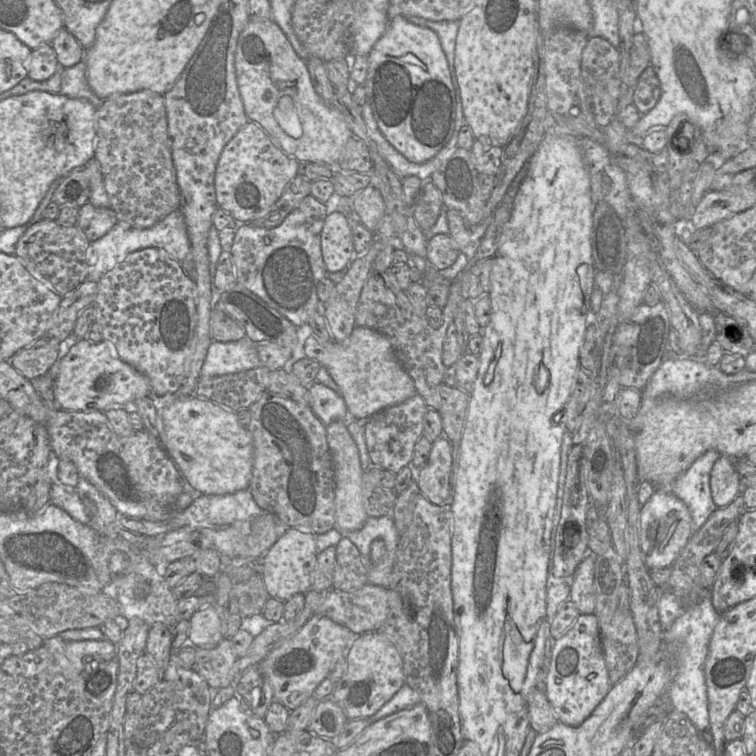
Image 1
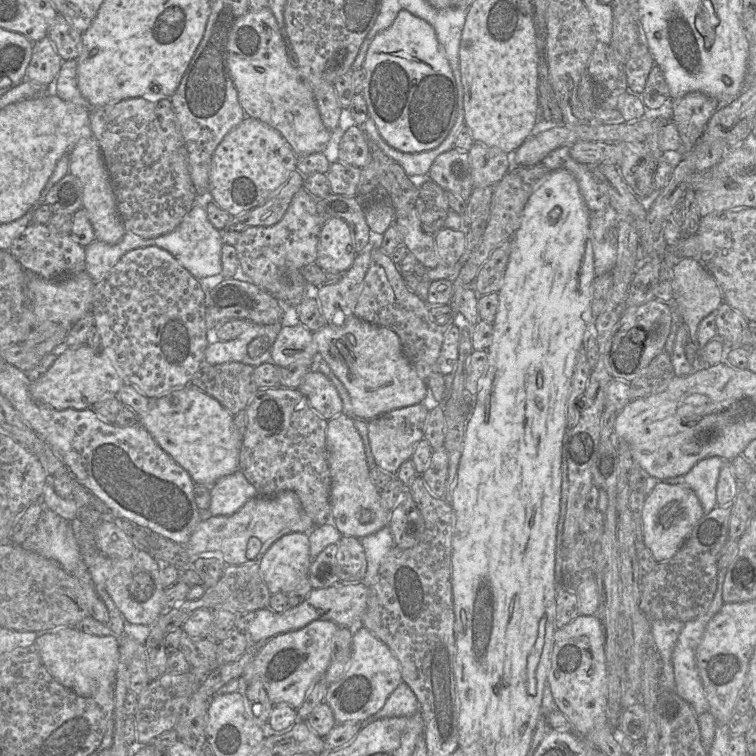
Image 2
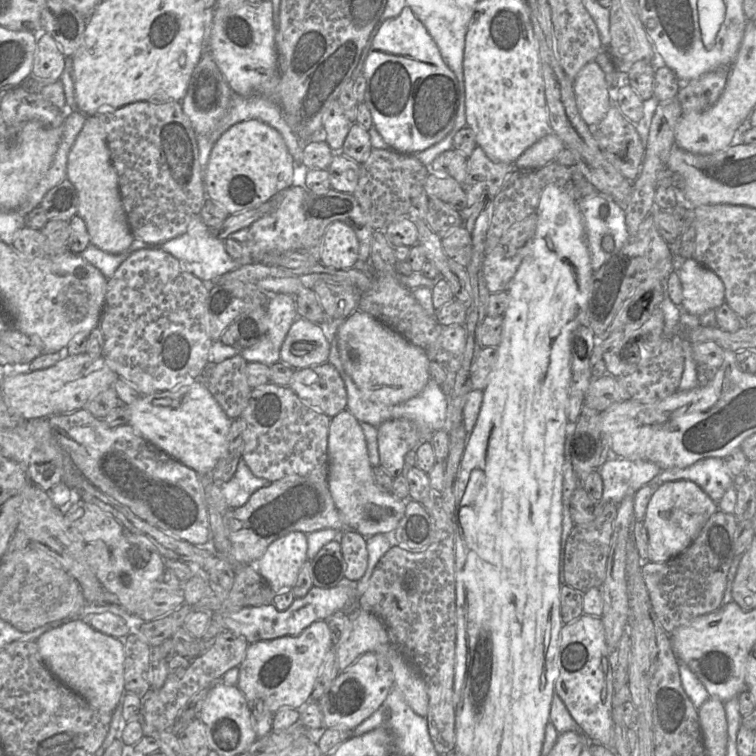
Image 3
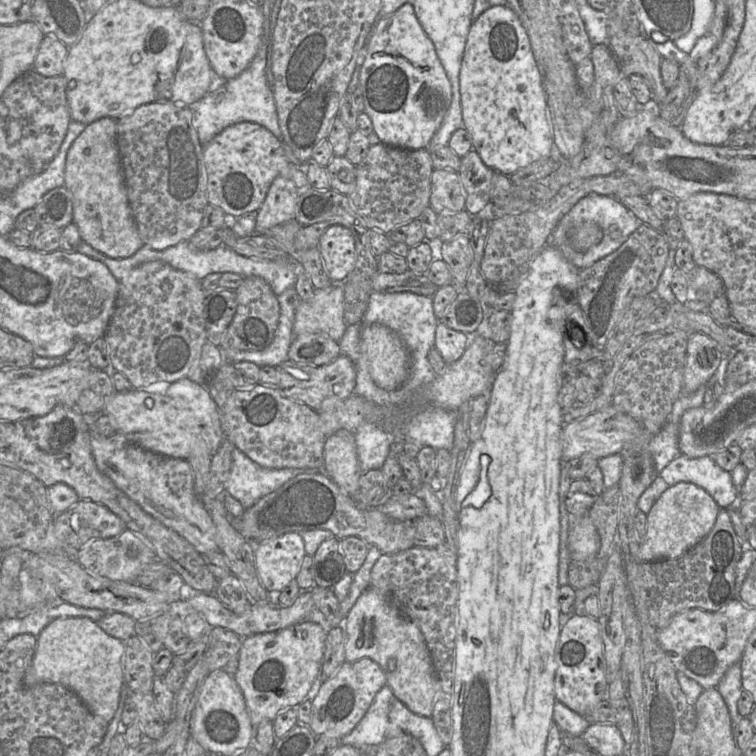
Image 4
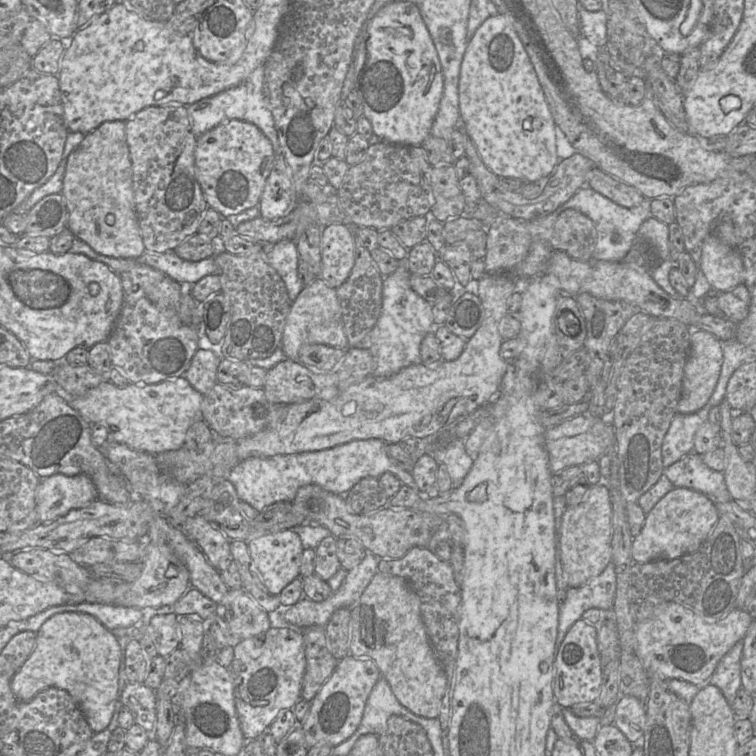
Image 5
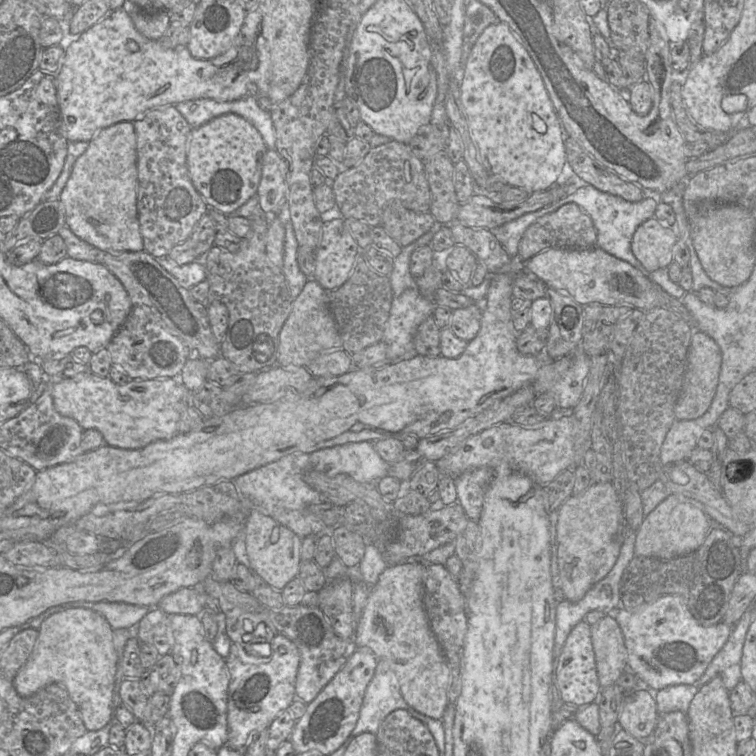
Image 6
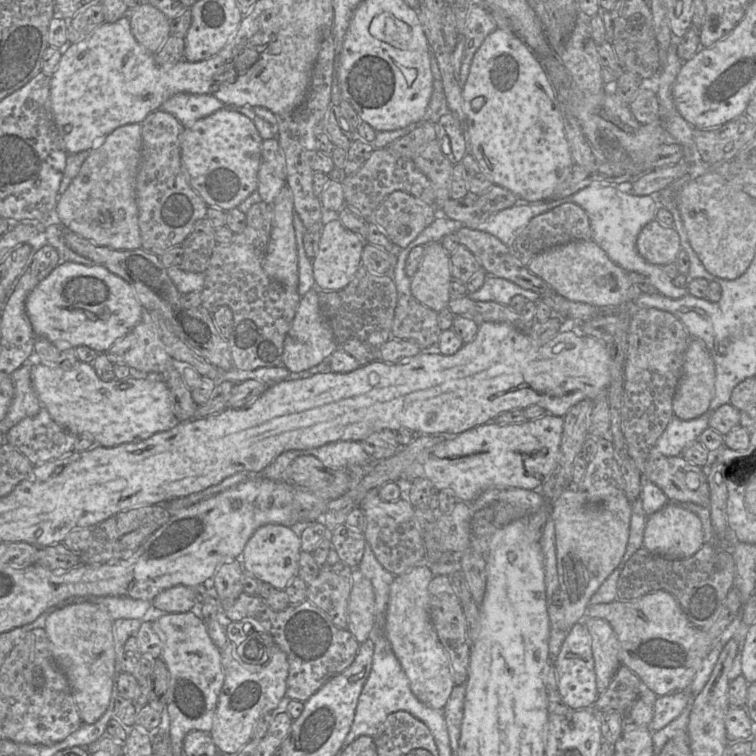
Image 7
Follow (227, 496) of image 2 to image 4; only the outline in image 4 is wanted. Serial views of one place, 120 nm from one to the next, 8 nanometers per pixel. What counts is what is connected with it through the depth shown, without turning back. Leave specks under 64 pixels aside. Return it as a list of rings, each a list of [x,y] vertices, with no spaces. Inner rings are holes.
[[[237,447],[232,452],[232,467],[225,484],[225,492],[237,499],[245,509],[253,506],[259,499],[280,488],[291,478],[306,471],[323,471],[297,468],[270,469],[264,468],[252,461]]]

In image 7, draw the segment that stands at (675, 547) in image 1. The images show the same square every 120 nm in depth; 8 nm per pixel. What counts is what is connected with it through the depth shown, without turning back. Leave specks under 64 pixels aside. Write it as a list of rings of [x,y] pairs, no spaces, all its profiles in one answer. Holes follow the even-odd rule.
[[[668,502],[647,519],[643,547],[650,552],[671,559],[685,559],[693,556],[703,544],[704,535],[700,518],[679,503]]]

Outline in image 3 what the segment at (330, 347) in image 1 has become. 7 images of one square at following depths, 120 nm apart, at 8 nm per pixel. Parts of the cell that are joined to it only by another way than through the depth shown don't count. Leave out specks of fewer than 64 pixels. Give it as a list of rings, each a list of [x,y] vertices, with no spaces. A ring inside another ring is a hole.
[[[356,310],[337,329],[337,348],[345,372],[362,394],[383,405],[403,403],[422,392],[430,376],[430,360],[426,351],[408,342],[402,335],[370,314]]]

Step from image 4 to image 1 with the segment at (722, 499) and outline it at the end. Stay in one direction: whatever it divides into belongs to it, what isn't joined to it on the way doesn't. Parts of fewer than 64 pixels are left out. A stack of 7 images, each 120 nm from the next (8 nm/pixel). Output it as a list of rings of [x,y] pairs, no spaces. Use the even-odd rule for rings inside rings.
[[[708,450],[705,453],[703,453],[700,457],[698,457],[693,463],[692,465],[683,473],[681,474],[673,483],[672,485],[670,485],[670,487],[657,487],[657,488],[670,488],[670,491],[676,495],[680,500],[682,500],[686,506],[688,507],[690,514],[691,514],[691,519],[692,519],[692,529],[693,532],[699,530],[704,523],[708,520],[708,518],[710,517],[710,515],[717,509],[717,506],[715,505],[713,499],[712,499],[712,495],[711,495],[711,487],[710,487],[710,476],[711,476],[711,470],[713,468],[714,463],[716,462],[716,460],[721,456],[721,454],[716,451],[716,450]]]

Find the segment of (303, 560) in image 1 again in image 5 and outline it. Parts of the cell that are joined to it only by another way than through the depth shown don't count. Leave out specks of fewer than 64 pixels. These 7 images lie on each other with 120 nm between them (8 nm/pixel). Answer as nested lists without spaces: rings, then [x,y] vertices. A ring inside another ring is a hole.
[[[293,530],[265,534],[247,544],[256,570],[271,594],[279,595],[285,586],[299,577],[304,548]]]

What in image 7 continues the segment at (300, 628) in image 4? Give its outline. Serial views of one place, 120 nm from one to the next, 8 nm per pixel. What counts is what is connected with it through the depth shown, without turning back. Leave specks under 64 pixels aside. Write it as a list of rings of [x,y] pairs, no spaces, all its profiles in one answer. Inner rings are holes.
[[[230,640],[221,654],[224,682],[209,734],[218,752],[236,755],[252,739],[260,717],[273,712],[285,697],[289,663],[286,653],[276,644],[269,650],[269,660],[265,664],[244,662],[237,653],[237,645]]]

